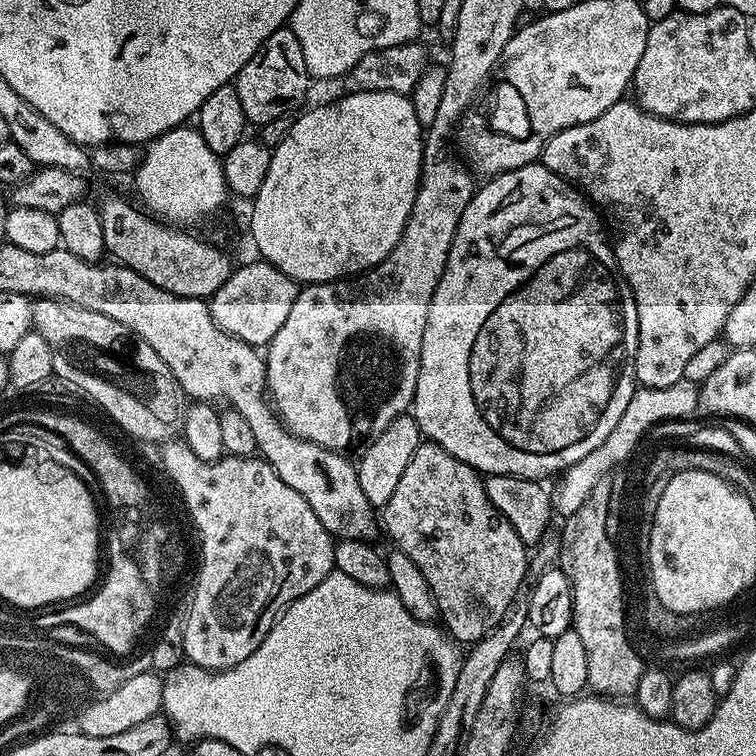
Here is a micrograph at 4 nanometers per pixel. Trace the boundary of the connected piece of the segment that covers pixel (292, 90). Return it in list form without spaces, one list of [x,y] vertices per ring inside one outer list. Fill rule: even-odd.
[[[285,26],[274,30],[274,34],[262,42],[258,54],[242,66],[234,87],[249,125],[259,126],[295,113],[308,92],[308,83],[310,77],[306,70],[306,58],[302,58],[302,45],[298,43],[298,38],[294,38],[291,27]]]

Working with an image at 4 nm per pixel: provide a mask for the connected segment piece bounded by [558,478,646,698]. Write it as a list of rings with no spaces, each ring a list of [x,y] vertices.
[[[611,479],[598,482],[584,505],[563,521],[564,530],[558,534],[558,567],[572,585],[571,627],[576,629],[578,638],[582,638],[582,647],[586,650],[590,669],[588,688],[609,698],[628,698],[635,693],[646,664],[640,661],[635,646],[628,641],[630,632],[625,625],[624,597],[620,595],[616,562],[605,535],[605,508],[610,502],[611,488]]]

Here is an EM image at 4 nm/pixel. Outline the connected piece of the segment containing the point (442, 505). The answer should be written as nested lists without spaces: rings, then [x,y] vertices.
[[[421,442],[418,450],[414,450],[414,458],[410,458],[409,464],[406,465],[406,474],[402,474],[402,478],[398,481],[398,487],[394,490],[394,495],[390,497],[390,502],[384,504],[382,528],[383,531],[384,528],[388,531],[389,538],[393,540],[391,543],[395,547],[401,548],[406,554],[406,558],[411,558],[414,561],[414,566],[418,566],[418,570],[422,570],[426,582],[430,582],[430,590],[436,599],[436,611],[439,619],[441,621],[444,619],[442,624],[448,635],[457,642],[465,640],[465,645],[468,646],[475,644],[491,628],[496,628],[502,623],[504,615],[510,610],[510,606],[521,595],[520,587],[524,584],[524,575],[530,572],[529,549],[522,542],[522,538],[518,538],[514,526],[510,526],[510,522],[506,522],[506,518],[494,506],[494,502],[490,502],[490,498],[486,498],[481,473],[470,467],[466,462],[454,458],[454,454],[446,454],[446,450],[442,450],[442,446],[431,442]]]

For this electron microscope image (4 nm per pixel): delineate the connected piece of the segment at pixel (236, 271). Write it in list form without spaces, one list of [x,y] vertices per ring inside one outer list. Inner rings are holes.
[[[259,258],[253,260],[253,264],[233,267],[230,278],[222,282],[220,289],[207,301],[207,306],[216,325],[226,334],[253,346],[267,346],[290,315],[298,285],[273,264]]]

